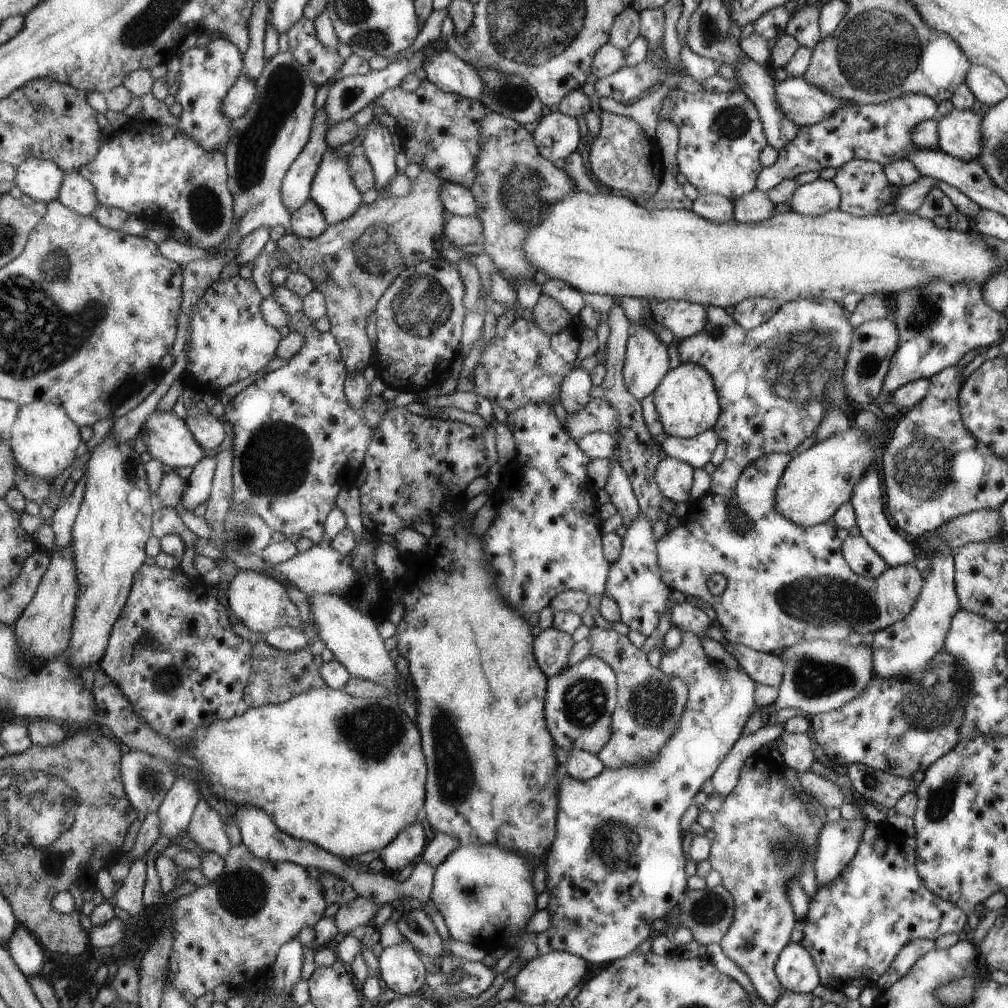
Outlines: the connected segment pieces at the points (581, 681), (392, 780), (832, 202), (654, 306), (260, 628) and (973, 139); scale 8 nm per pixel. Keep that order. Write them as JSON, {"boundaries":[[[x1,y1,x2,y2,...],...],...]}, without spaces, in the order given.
{"boundaries":[[[593,655,585,656,548,678,545,720,557,746,564,751,576,749,592,755,604,748,612,736,611,718,616,706,617,681,612,667]],[[327,686,311,689,304,693,292,696,289,700,277,705,266,704,257,708,241,707,237,714,229,720,216,720,210,725,200,727,191,741,182,743,186,753,193,762,197,762,195,768,205,776,205,780,211,788,211,792,223,798,223,801,239,805,253,805,260,808,274,822,274,825,282,833,290,837,304,840,335,855,342,860,353,861,353,858,364,852,381,851,392,842,398,833,411,827,417,821,417,810,423,806,425,798,425,758,419,750,419,732,417,726,405,716,403,722,403,710,389,699,389,696,379,698,362,699,346,695,341,690,334,691]],[[818,178,797,185,787,202,790,208,789,211,810,217,835,210,838,208,839,203,839,189,831,181]],[[681,299,652,301,650,312,652,320,671,331,674,344,703,330,707,322,707,308,704,305]],[[238,569,236,574,229,579,226,598,228,607,237,620,251,632,260,632,264,635,277,627,296,627,302,623,295,604,289,600,285,592,285,586,264,573]],[[953,107,946,115,936,119,938,143,936,148,962,161,981,156,982,118,971,111]]]}

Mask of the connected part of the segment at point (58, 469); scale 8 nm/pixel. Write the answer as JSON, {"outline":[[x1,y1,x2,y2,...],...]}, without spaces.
{"outline":[[35,401,20,408,10,439,19,465,34,475,54,480,75,462,75,450,81,444,81,428,64,406]]}

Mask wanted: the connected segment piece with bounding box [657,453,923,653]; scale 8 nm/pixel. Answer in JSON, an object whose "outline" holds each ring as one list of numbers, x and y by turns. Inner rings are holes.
{"outline":[[787,453,761,455,755,460,752,460,752,462,740,472,736,480,735,496,732,500,736,505,736,510,742,515,744,514,747,520,752,523,752,528,748,531,740,533,728,521,728,512,725,511,725,509,728,508,728,506,725,505,728,500,724,496,709,492,701,498,701,501,696,505,691,506,690,510,681,519,672,521,673,528,657,540,657,566,660,568,660,576,664,579,664,583,669,585,669,588,677,590,677,592,682,592,684,595,690,594,690,596,694,598,700,598,706,605,711,606,715,612,714,624,719,626,722,636,727,641,742,644,743,646,762,653,771,653,773,650,787,649,801,641,821,639,839,642,846,640,850,632,857,632,857,634,863,636,863,634,867,632,874,633,881,631,890,624,895,623,896,620,907,615,908,612,912,610,912,606,916,603,917,598,919,598,920,591,923,590,921,586,921,576,919,576,919,572,915,570,915,566,911,566,911,563,888,566,887,570,884,570,875,578,868,579,864,576,859,576,849,568,848,561,844,559,844,556,841,556,841,542,839,542,839,538,835,536,835,530,829,526,829,522,805,528,796,525,793,521,781,515,775,506,776,486,779,484,780,476,783,474,785,467,788,466,788,462,791,459],[710,574,721,574,721,576,725,577,726,587,719,595,711,595,705,585,705,581,709,578]]}

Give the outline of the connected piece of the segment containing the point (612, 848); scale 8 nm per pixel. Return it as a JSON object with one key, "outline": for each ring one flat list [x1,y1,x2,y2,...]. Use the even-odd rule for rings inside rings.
{"outline":[[685,631,682,633,681,642,673,649,668,651,664,647,660,654,660,663,658,668,661,672,664,672,670,677,677,677,685,681,688,684,688,704,684,708,682,718,678,723,678,730,666,741,664,746,660,749,658,757,654,761,650,761,645,765,634,767,633,765,625,765,618,769,610,769,603,767,603,770,595,775,592,779,586,781,575,780,569,777,563,772,560,780,560,786,558,790,558,808,556,819,556,836,550,845,547,858,544,860,545,869,545,884,546,892,549,899,545,910,548,912,550,923,546,930,540,933,523,933,519,940,517,940,513,949,517,949,518,955,513,960,518,959,527,962,533,957,539,956,543,953,551,951,563,951,573,955,580,956,583,960,589,961,592,969,598,969,601,964,608,964,615,959,628,955,639,942,643,942,649,934,651,934,651,922,655,918,665,918,669,914,671,908,677,906,679,902,679,894,685,890,685,874,683,874,683,862,686,858,683,858,683,850,681,850,681,828,679,828,679,818,683,816,683,812,689,808,695,792,701,788,703,780,710,778,713,771,721,764,721,761,725,758,727,752,733,742,741,736,741,730,749,718,749,714,753,712,755,708,754,701,754,688,755,681,749,678,749,675,743,669,729,668,723,664,722,667,718,667,715,661,710,661,708,656,705,655,699,639,696,634,691,631]]}

